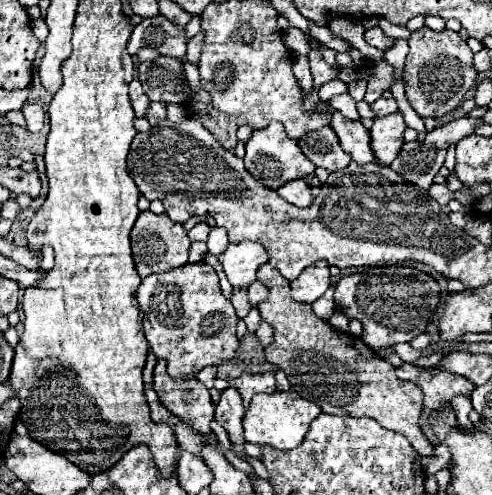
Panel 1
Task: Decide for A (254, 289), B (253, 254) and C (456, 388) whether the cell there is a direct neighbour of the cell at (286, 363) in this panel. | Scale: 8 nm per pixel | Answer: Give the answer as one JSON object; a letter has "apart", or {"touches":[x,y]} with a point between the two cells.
{"A":{"touches":[266,289]},"B":{"touches":[258,268]},"C":{"touches":[411,382]}}

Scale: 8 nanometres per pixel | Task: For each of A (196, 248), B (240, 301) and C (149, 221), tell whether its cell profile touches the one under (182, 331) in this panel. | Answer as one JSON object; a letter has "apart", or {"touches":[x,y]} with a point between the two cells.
{"A":{"touches":[194,262]},"B":{"touches":[234,308]},"C":{"touches":[164,271]}}

